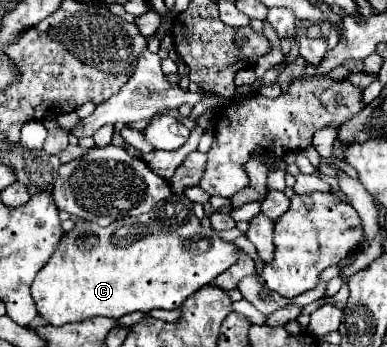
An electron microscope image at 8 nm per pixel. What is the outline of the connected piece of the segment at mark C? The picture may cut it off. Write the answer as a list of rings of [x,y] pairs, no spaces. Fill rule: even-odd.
[[[170,196],[170,200],[162,200],[148,214],[130,216],[106,228],[78,218],[74,220],[76,228],[64,234],[60,246],[56,248],[48,264],[38,272],[32,284],[32,298],[36,302],[38,314],[44,316],[46,322],[52,326],[82,322],[94,316],[116,320],[136,310],[144,314],[154,308],[176,310],[190,294],[210,284],[218,274],[228,270],[238,260],[238,252],[242,252],[234,242],[222,240],[212,226],[204,228],[192,210],[192,202],[186,196]]]

